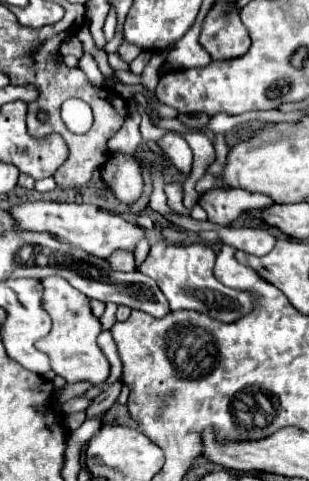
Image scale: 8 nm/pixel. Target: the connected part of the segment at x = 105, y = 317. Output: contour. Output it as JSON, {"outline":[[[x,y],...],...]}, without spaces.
{"outline":[[[108,302],[106,304],[106,312],[100,316],[100,324],[102,324],[102,330],[110,330],[110,326],[116,322],[116,304]]]}

